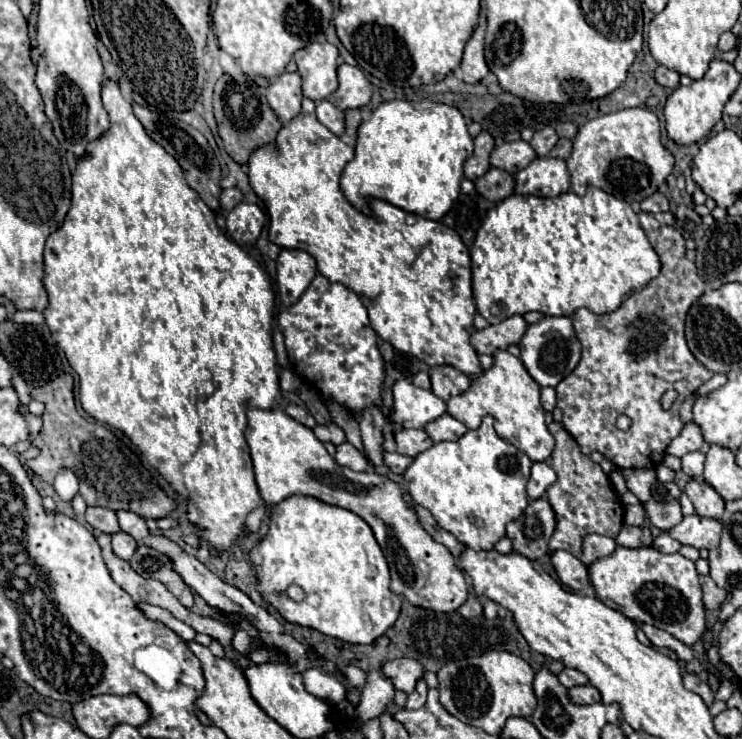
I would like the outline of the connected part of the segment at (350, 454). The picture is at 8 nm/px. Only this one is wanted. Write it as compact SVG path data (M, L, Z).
M341 443L337 447L337 453L335 453L335 461L343 467L349 467L353 471L365 471L367 469L367 459L363 453L359 453L351 443Z

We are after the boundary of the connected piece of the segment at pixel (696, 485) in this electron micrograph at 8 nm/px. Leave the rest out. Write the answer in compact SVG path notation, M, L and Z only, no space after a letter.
M691 479L685 487L685 493L693 501L695 511L701 517L721 519L721 515L725 511L725 501L709 483L705 483L703 479Z

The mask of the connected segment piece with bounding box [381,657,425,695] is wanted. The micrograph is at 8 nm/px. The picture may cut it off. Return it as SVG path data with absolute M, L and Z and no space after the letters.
M395 659L395 661L389 661L381 667L381 673L385 673L387 677L393 679L393 685L395 689L401 689L405 691L407 695L415 691L415 683L423 677L423 665L415 659Z

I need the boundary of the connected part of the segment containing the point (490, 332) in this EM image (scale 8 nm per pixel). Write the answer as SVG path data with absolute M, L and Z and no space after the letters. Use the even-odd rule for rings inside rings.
M513 315L497 325L489 325L487 329L475 331L471 335L471 343L477 353L493 355L499 349L507 349L509 345L517 345L519 339L525 335L527 323L521 315Z

